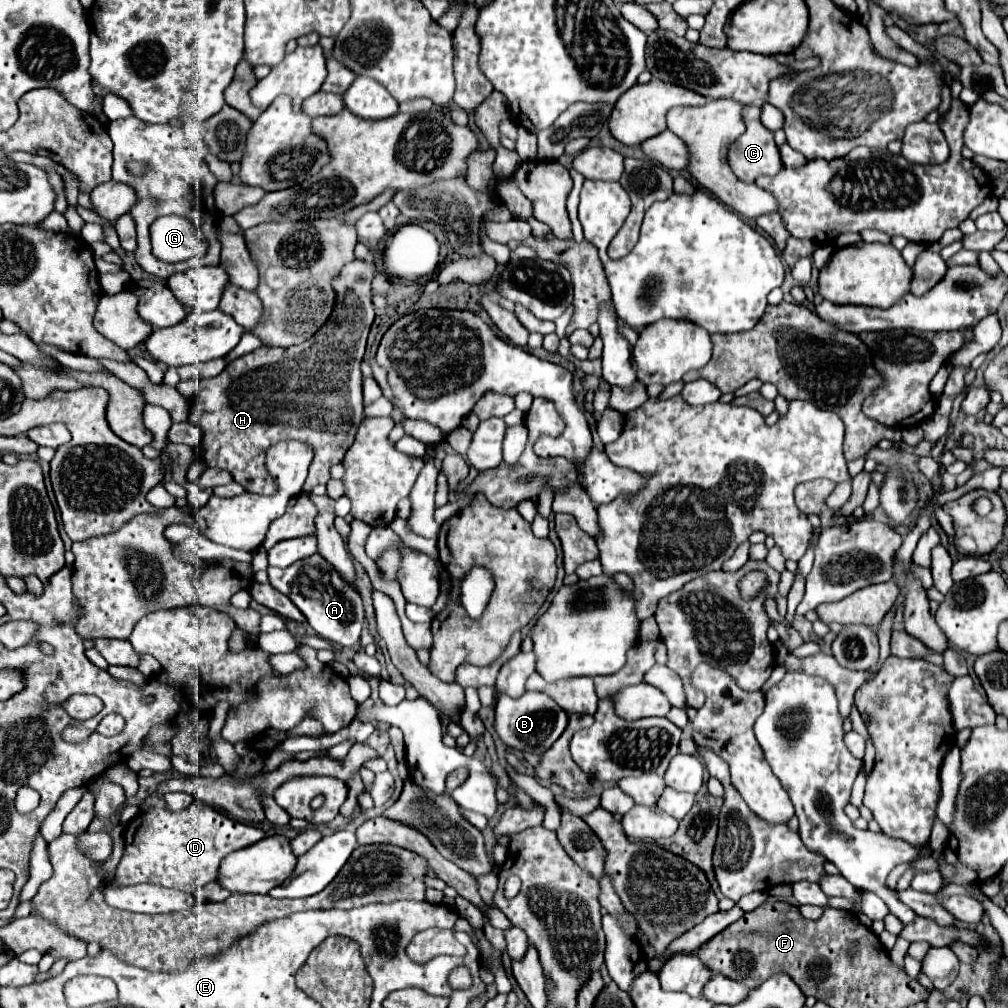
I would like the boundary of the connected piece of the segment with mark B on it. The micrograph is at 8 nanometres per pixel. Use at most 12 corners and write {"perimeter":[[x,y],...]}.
{"perimeter":[[501,694],[493,728],[515,752],[545,754],[569,714],[547,694]]}

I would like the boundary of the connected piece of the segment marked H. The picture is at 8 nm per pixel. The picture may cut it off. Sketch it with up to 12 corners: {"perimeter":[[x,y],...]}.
{"perimeter":[[373,266],[333,278],[313,338],[201,380],[203,462],[275,494],[265,452],[313,448],[331,478],[363,420]]}

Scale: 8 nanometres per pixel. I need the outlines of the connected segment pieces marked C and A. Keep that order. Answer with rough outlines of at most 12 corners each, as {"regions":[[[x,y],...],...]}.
{"regions":[[[745,106],[747,130],[729,148],[729,166],[743,182],[781,168],[761,106]],[[319,554],[269,584],[337,646],[357,646],[361,596]]]}

